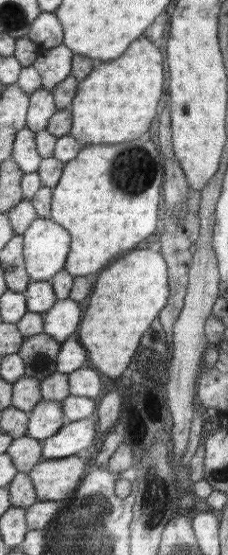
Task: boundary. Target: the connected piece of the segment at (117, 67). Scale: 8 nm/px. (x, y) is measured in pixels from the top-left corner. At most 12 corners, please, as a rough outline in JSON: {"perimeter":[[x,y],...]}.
{"perimeter":[[142,37],[100,64],[73,103],[83,144],[144,137],[168,57]]}

